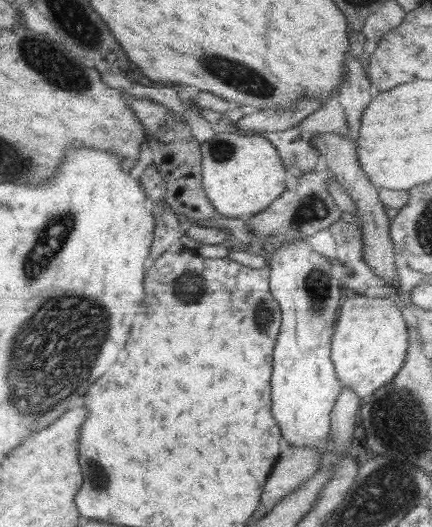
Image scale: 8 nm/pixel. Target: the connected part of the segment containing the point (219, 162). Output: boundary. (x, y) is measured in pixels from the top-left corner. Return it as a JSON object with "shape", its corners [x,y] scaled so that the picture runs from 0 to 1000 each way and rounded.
{"shape":[[[532,250],[502,252],[488,264],[458,275],[465,287],[465,328],[470,362],[484,385],[507,408],[537,414],[574,414],[613,398],[664,359],[660,317],[627,269],[597,252]]]}

